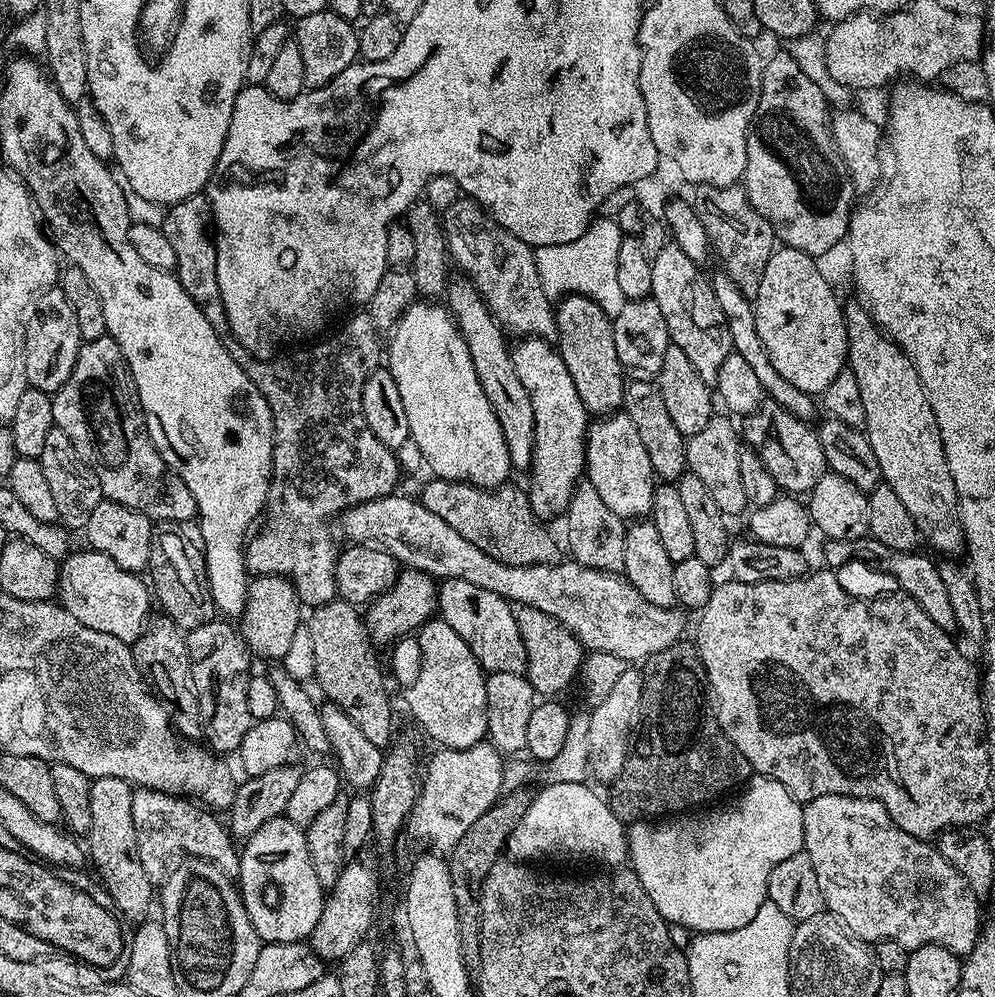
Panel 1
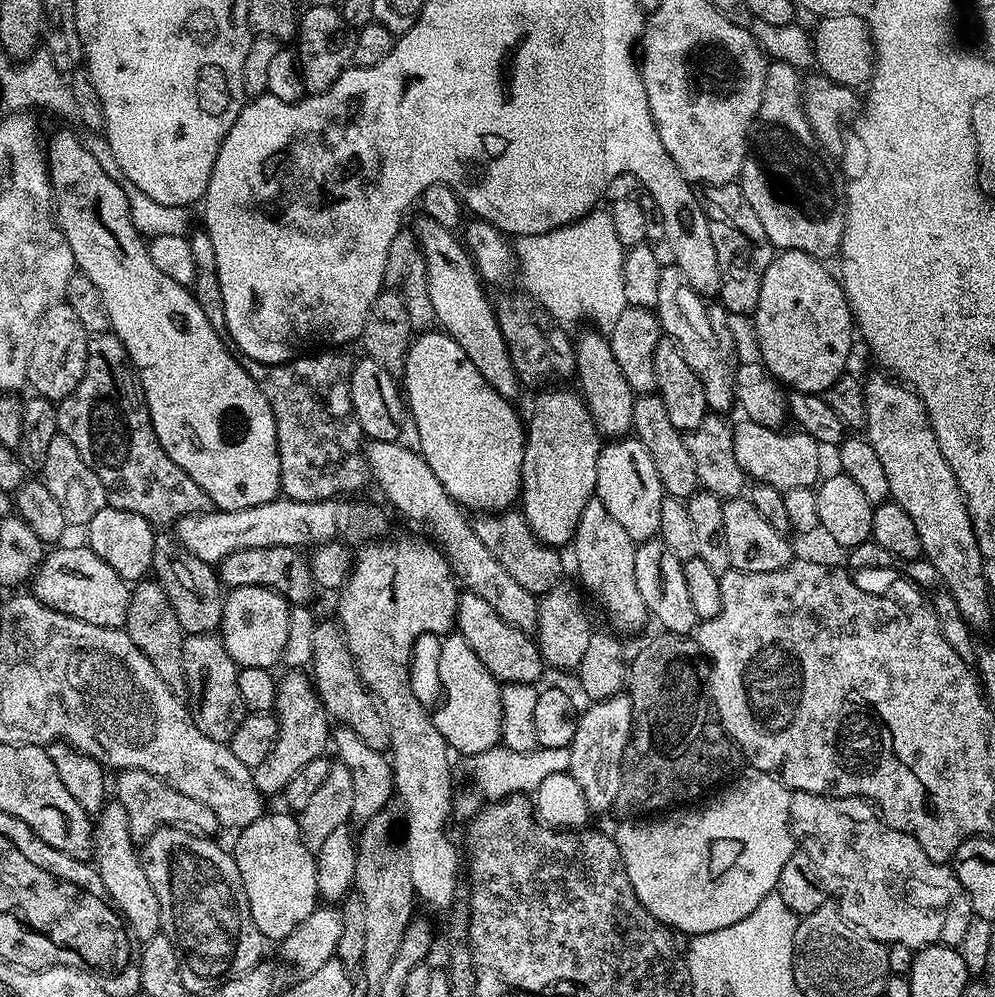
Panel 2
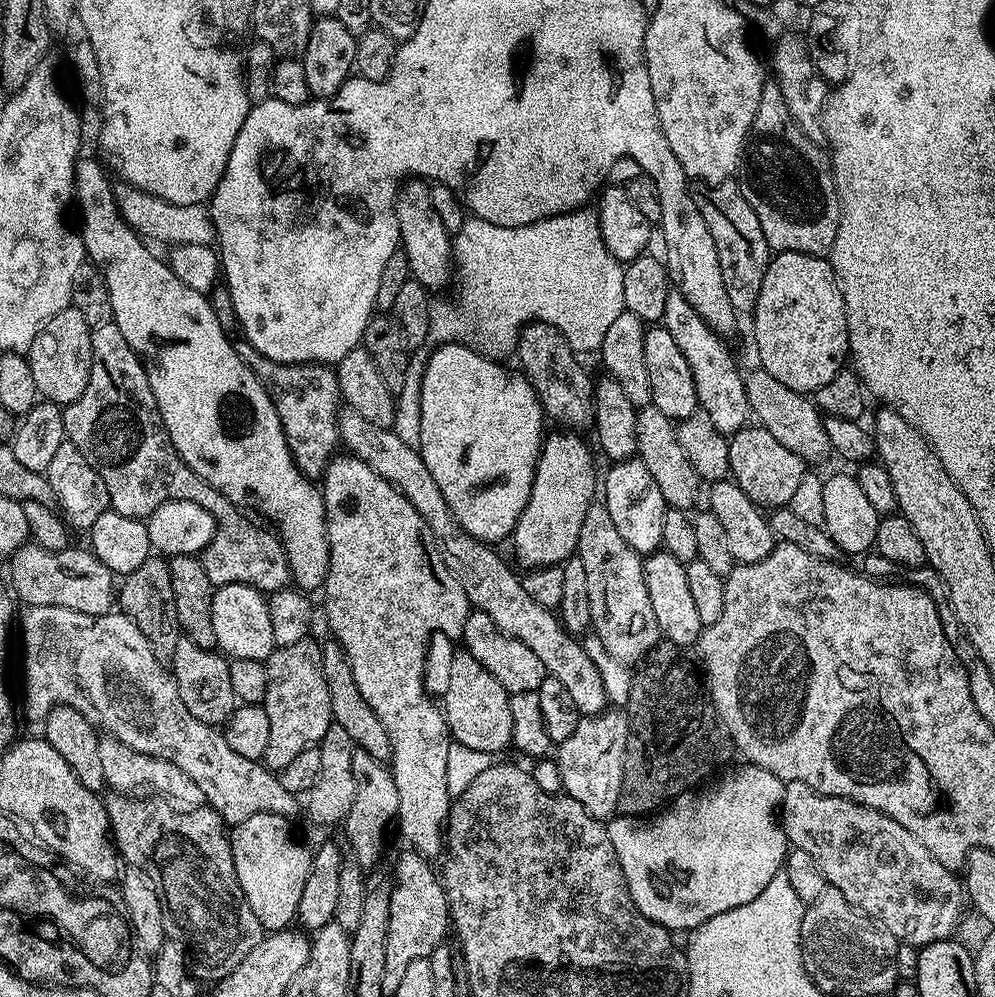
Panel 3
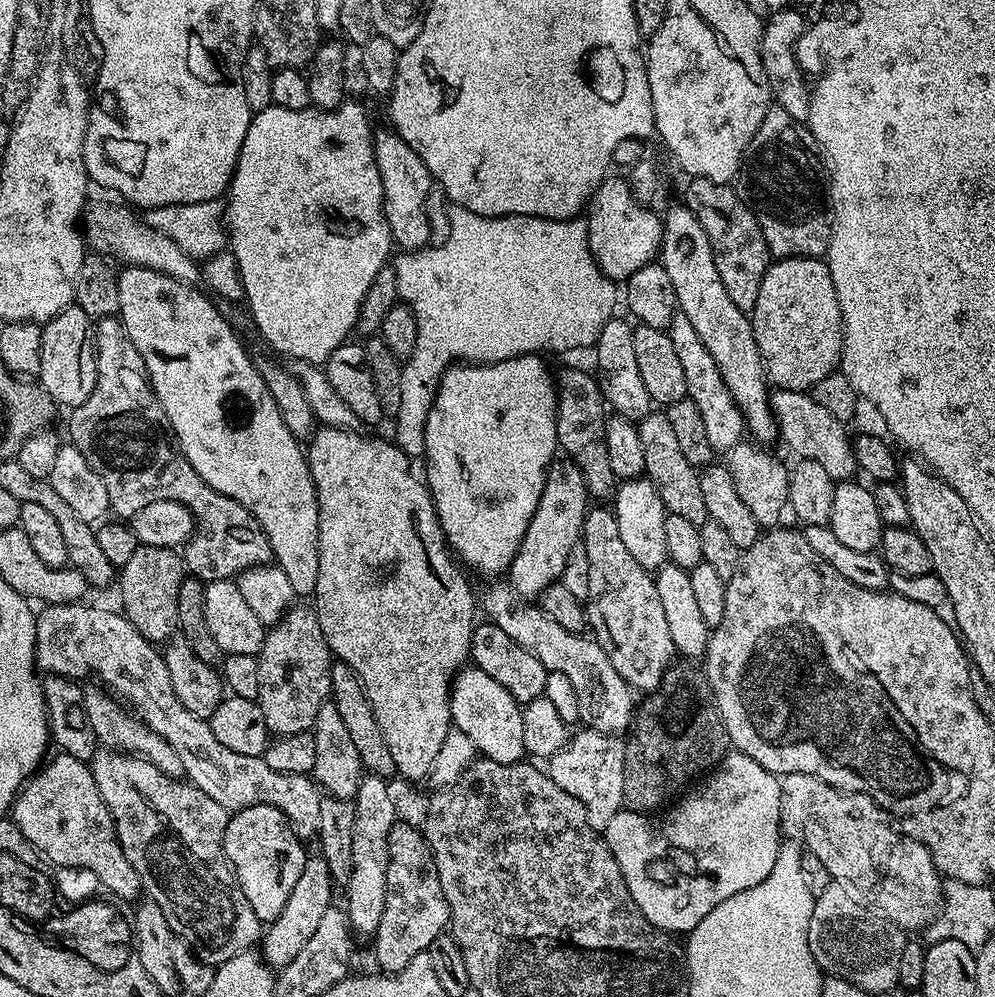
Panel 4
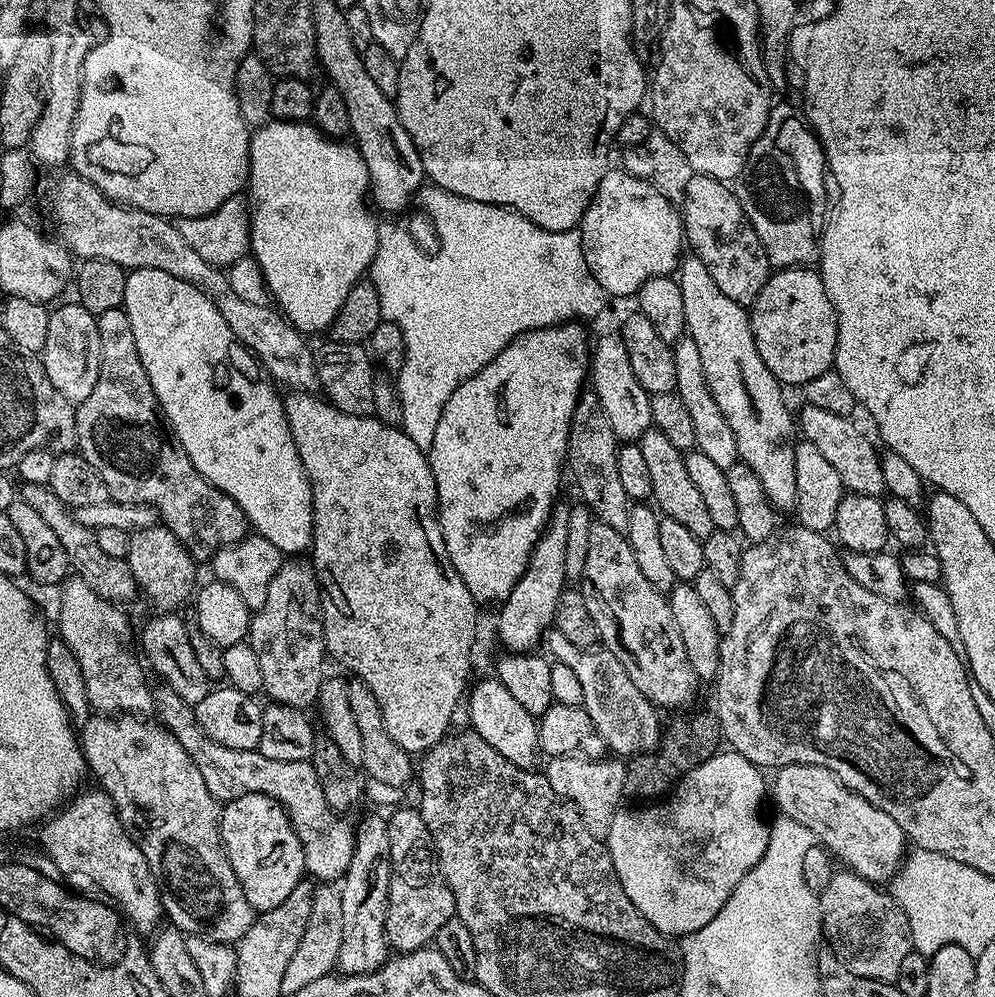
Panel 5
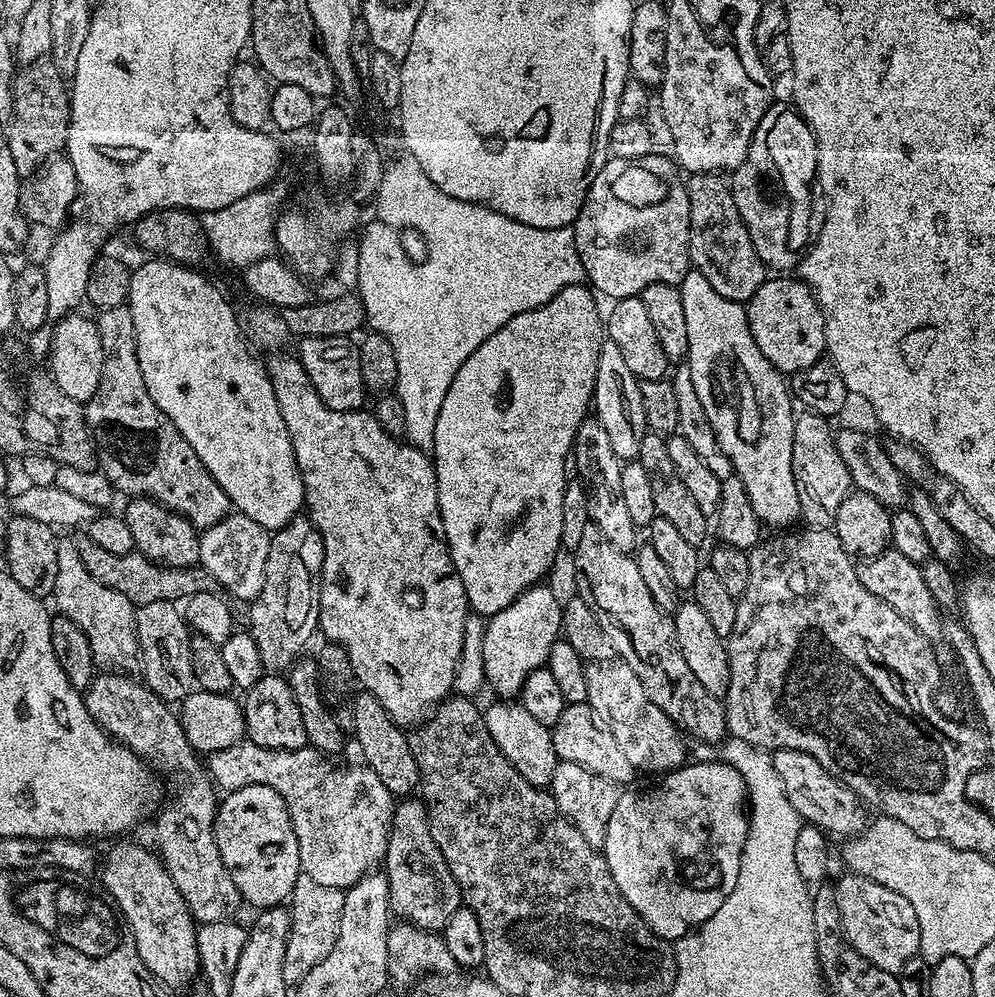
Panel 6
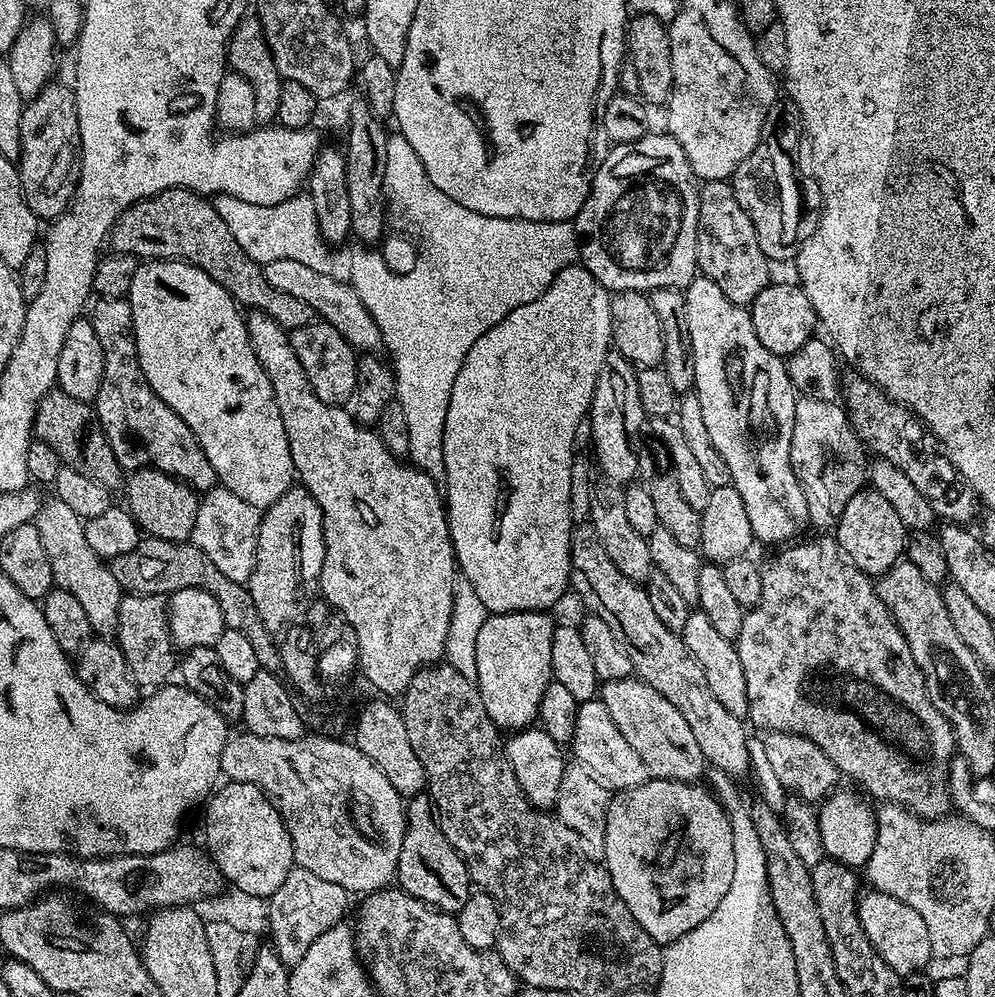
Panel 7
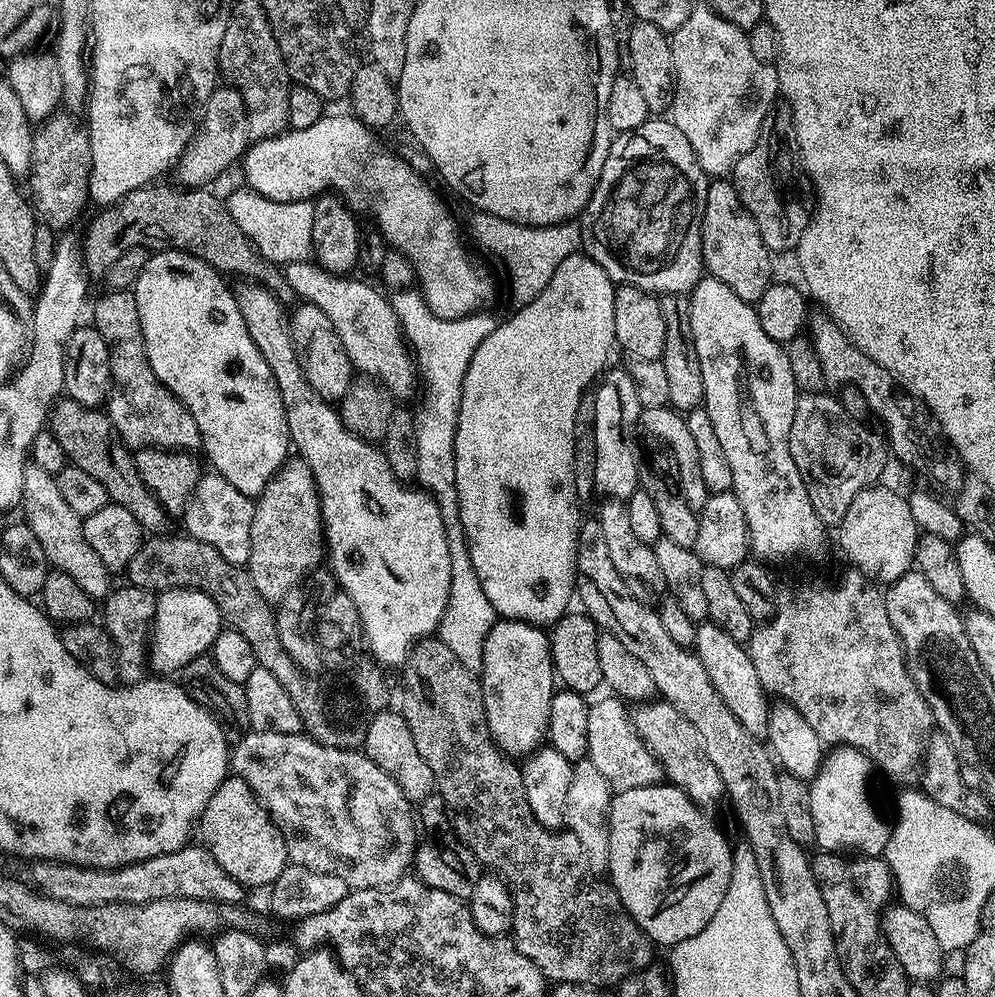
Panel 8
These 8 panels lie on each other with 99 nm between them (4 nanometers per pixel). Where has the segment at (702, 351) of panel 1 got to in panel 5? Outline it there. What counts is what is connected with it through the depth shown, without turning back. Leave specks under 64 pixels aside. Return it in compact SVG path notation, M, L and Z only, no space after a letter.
M685 334L676 341L672 349L674 358L674 374L676 375L677 394L686 405L686 414L690 414L690 426L694 430L695 451L706 454L722 469L734 466L740 458L738 442L734 442L734 432L730 424L718 410L718 402L714 402L714 394L710 394L710 386L706 382L706 374L702 370L702 358L698 355L698 346L694 346L692 337Z

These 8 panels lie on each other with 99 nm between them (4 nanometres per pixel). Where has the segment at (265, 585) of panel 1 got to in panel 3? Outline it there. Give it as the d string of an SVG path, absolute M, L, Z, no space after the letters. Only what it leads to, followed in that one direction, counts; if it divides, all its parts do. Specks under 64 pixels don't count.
M249 584L219 585L212 593L210 619L214 621L216 648L225 657L267 661L269 654L278 647L274 642L274 629L270 626L268 596L259 588L251 588Z

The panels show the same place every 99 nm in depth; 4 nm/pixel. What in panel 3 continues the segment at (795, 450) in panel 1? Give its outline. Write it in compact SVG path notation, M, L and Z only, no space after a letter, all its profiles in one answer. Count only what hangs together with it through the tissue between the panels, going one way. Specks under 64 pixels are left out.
M746 426L738 430L728 441L731 479L761 509L771 510L791 505L798 486L806 474L806 462L794 450L786 450L774 434L759 426Z

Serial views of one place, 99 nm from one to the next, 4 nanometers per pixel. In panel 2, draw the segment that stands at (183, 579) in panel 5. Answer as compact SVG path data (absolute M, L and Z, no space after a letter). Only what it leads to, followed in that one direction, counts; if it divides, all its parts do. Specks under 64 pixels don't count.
M145 578L132 588L130 606L124 623L129 638L150 658L154 670L162 677L162 682L173 690L185 687L184 663L182 662L182 646L186 633L180 628L178 614L174 614L174 606L170 606L170 598L166 598L166 590L154 578Z

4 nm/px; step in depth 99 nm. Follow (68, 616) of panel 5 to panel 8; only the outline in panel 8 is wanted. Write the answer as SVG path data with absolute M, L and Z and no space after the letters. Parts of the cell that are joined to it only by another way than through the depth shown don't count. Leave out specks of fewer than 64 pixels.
M31 462L24 465L22 470L22 498L20 499L22 509L24 508L23 523L34 530L38 542L42 542L42 550L46 550L46 558L53 569L70 574L82 590L91 596L93 601L103 601L110 591L110 573L106 566L102 566L102 558L94 554L90 542L86 542L84 533L84 522L81 516L70 510L70 505L62 499L62 493L58 490L58 482L55 475L42 466Z

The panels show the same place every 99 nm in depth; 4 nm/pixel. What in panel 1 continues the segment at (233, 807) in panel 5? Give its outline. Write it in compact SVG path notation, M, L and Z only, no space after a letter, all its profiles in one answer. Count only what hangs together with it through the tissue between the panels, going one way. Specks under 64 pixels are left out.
M282 815L266 822L266 826L262 826L253 836L243 841L240 852L238 891L246 906L246 914L264 944L278 942L298 944L307 941L311 937L314 926L318 926L318 918L322 918L326 889L318 882L314 874L314 866L310 862L304 833L305 829L301 825L290 822L287 816Z

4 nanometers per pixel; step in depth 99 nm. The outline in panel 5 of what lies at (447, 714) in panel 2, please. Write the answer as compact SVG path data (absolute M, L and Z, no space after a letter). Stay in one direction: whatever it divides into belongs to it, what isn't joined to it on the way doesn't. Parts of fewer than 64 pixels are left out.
M489 678L489 680L480 680L475 684L476 681L471 685L466 696L468 724L471 731L486 738L486 742L490 742L490 746L494 746L494 750L498 750L498 754L502 754L502 758L514 762L514 766L529 770L535 769L537 767L536 756L541 755L536 729L537 717L531 716L510 695L510 690L506 690L506 686L502 686L500 680Z

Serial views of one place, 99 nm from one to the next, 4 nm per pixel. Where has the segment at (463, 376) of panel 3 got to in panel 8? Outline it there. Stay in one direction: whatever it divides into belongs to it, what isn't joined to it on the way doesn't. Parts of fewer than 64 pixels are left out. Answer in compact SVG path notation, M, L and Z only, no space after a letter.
M577 250L558 265L554 270L554 278L546 282L546 290L534 298L529 304L521 303L520 309L513 316L508 316L497 323L493 332L486 334L474 350L474 358L470 358L470 366L466 370L466 378L462 382L462 402L458 410L458 426L454 434L454 482L458 490L458 510L460 525L464 531L464 539L468 542L470 562L474 566L474 574L478 574L478 582L490 598L490 606L494 606L497 617L505 620L521 620L537 626L551 626L564 617L569 611L571 600L576 592L576 544L582 538L580 532L580 508L576 487L574 486L574 450L576 449L576 415L580 412L580 399L584 396L584 387L599 374L605 371L604 363L608 360L612 348L616 344L614 330L614 282L594 262L592 257Z

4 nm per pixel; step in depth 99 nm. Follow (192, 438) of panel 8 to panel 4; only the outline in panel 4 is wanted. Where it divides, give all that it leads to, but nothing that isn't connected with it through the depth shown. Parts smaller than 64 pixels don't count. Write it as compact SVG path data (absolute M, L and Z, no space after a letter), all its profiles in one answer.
M103 316L94 324L94 335L96 338L96 381L90 398L86 398L84 404L71 409L68 420L68 432L71 443L94 466L94 474L106 482L106 494L110 494L109 509L117 512L117 517L130 518L142 506L150 506L150 502L159 500L173 500L186 510L190 510L192 523L194 525L192 536L182 548L182 559L184 567L195 579L230 580L240 573L256 568L259 564L266 564L272 560L272 547L266 538L259 522L234 498L226 498L214 486L202 479L198 470L190 466L190 462L184 456L176 442L176 435L172 433L170 422L166 418L166 410L158 402L156 392L148 381L148 371L142 362L142 354L130 342L126 334L124 324L116 316Z

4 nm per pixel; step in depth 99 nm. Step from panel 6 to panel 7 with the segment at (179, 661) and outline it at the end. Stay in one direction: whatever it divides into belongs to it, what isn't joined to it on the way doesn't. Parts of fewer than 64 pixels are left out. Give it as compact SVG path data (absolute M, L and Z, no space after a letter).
M121 595L114 639L124 655L128 675L141 689L163 688L173 679L178 668L178 652L168 629L168 606L165 597Z

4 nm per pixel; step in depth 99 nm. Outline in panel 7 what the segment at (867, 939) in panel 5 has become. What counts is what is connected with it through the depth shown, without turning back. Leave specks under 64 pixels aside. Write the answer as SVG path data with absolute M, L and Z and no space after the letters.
M868 890L859 897L856 913L862 922L862 930L866 930L866 936L870 938L874 950L882 954L886 966L893 968L901 978L909 976L911 972L925 971L929 967L927 964L933 963L926 922L922 922L922 914L906 906L906 902L885 892Z

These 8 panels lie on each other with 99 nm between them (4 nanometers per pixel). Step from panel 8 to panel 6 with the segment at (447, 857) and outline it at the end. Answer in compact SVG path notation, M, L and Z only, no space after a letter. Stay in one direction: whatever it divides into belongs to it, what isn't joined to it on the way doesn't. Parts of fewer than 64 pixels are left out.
M404 798L392 809L392 829L388 835L382 871L388 877L388 903L401 921L428 932L439 933L450 922L450 914L462 907L460 887L442 858L442 850L430 834L428 805L420 798Z

